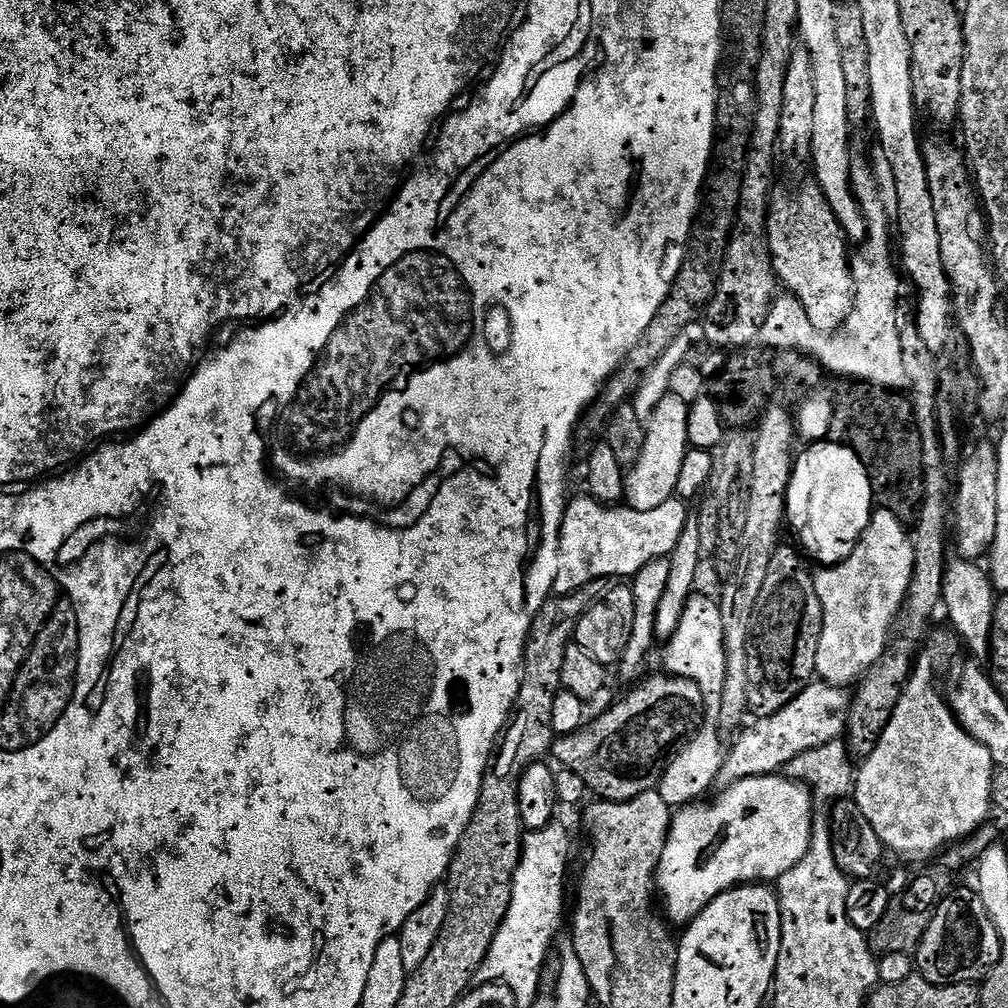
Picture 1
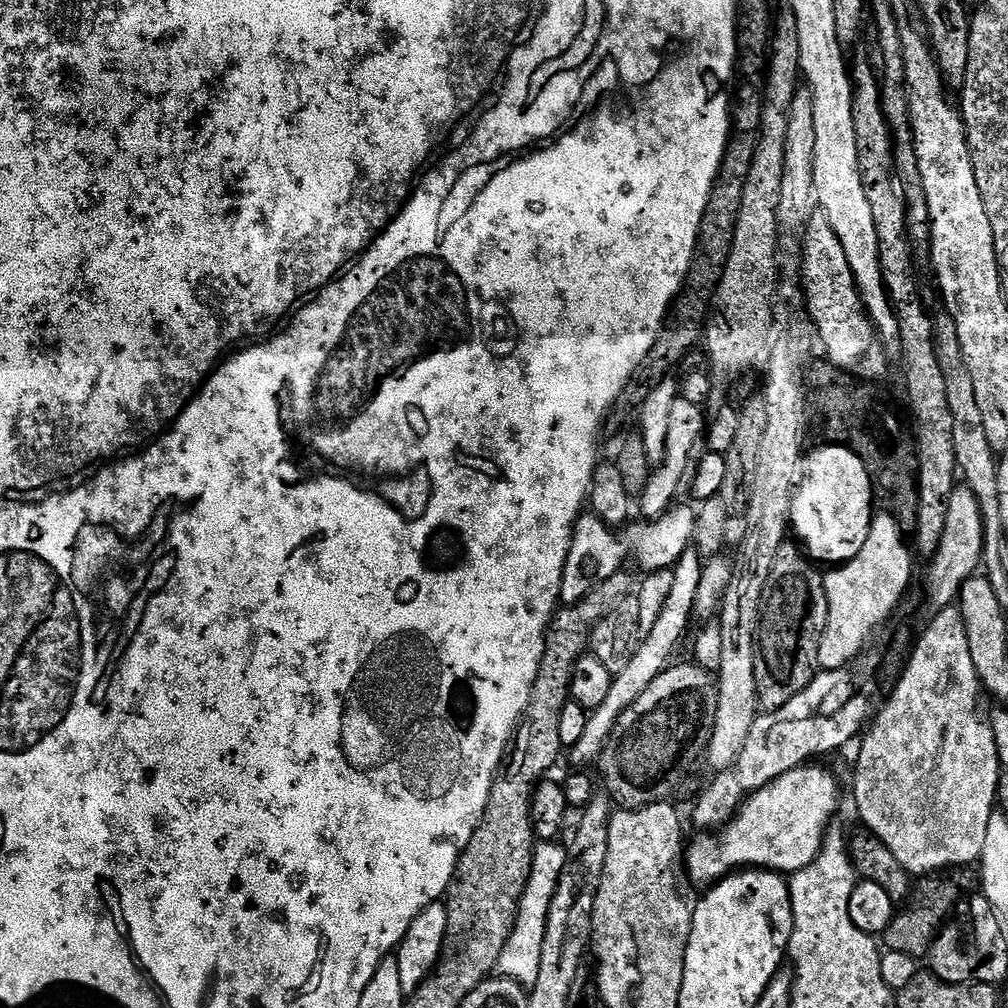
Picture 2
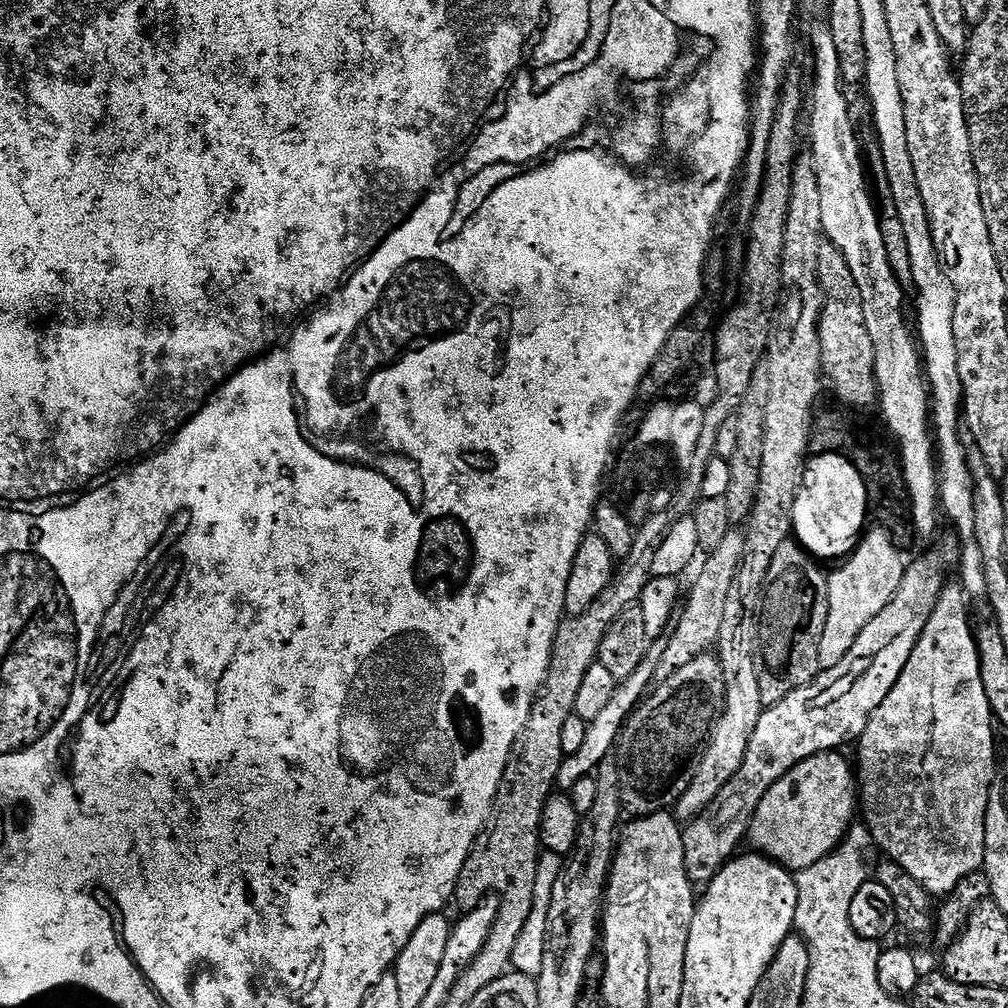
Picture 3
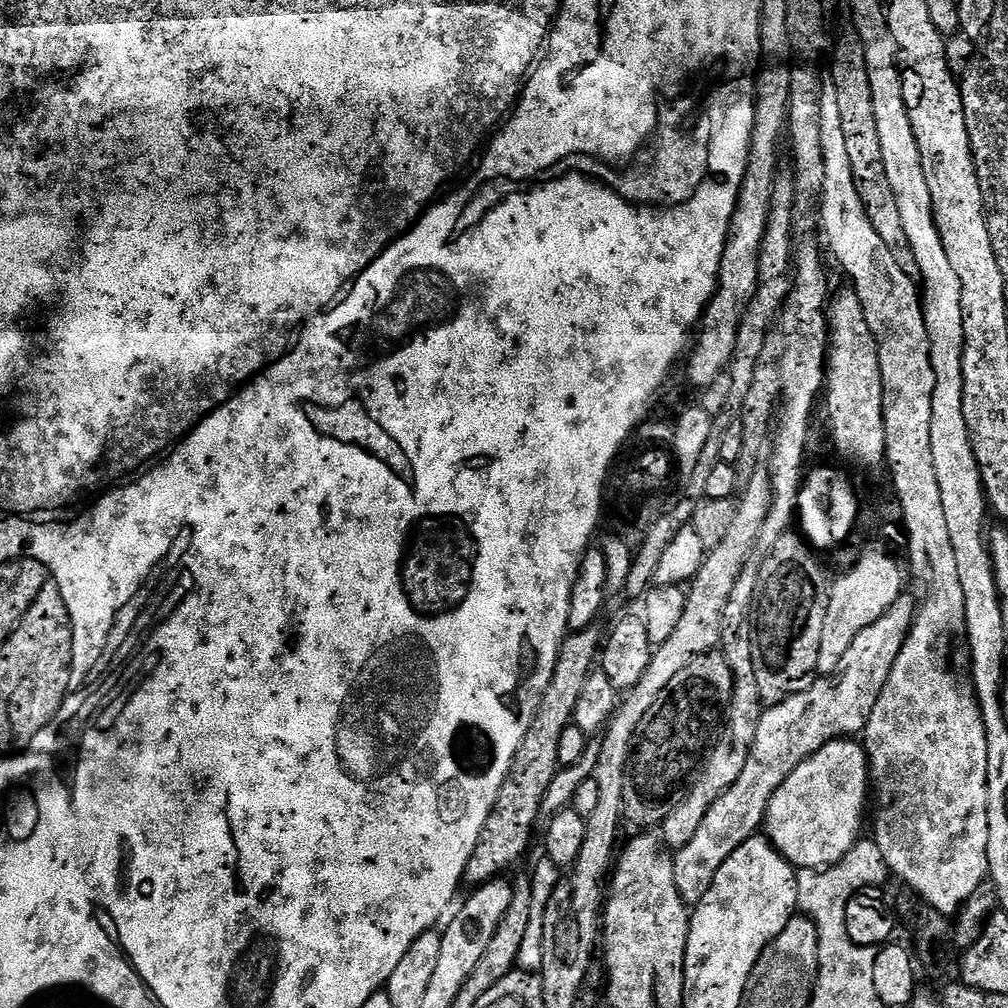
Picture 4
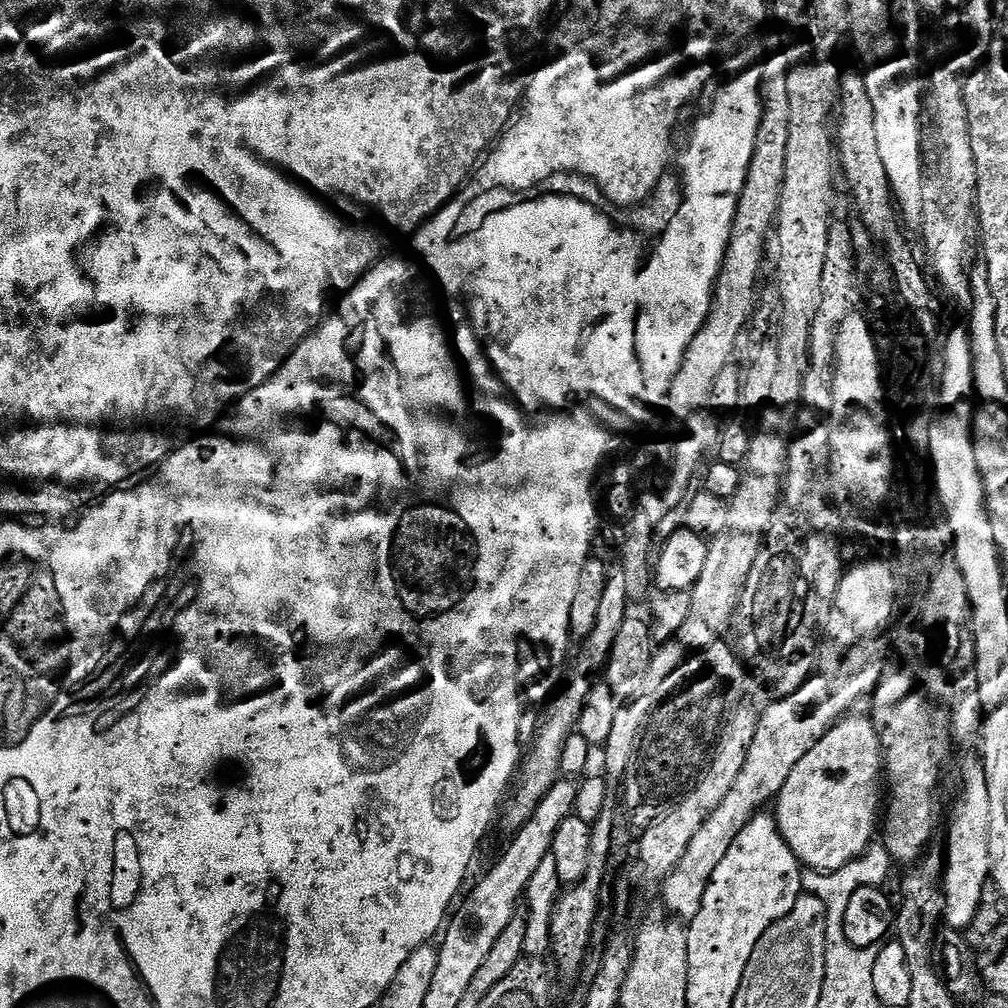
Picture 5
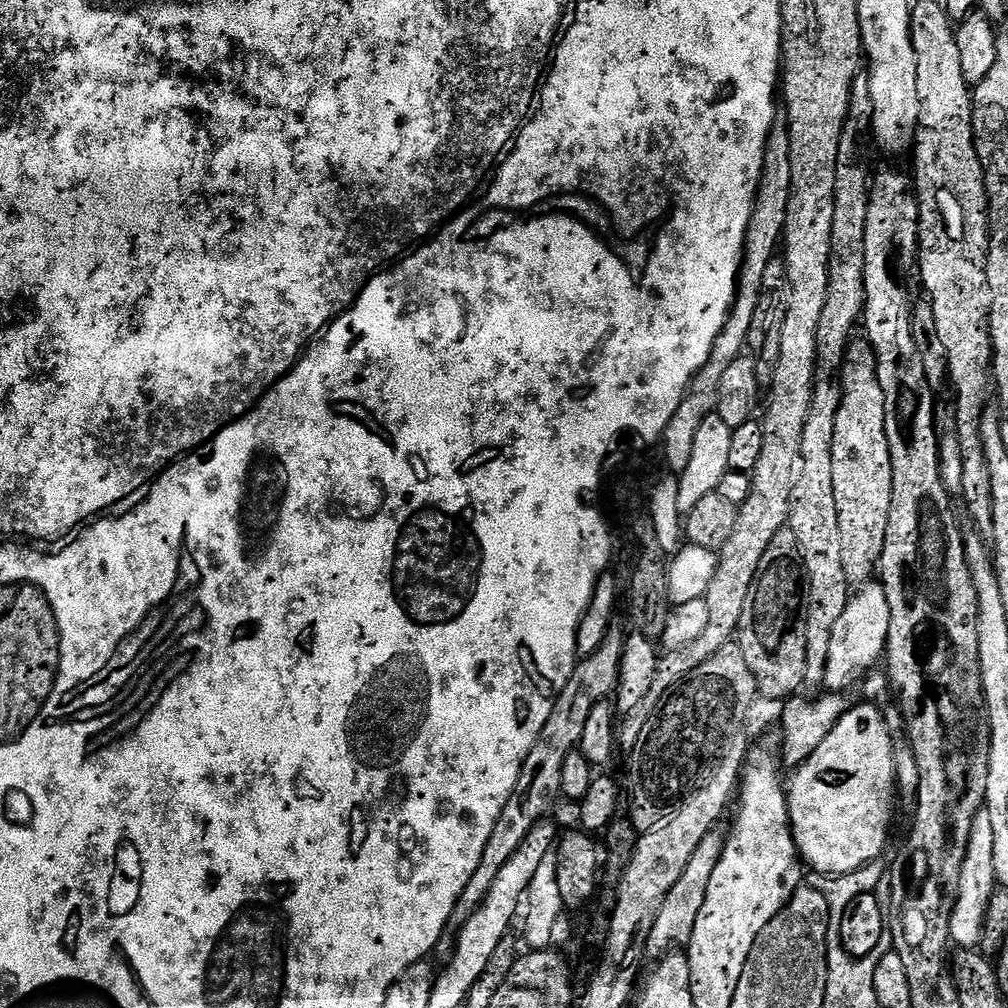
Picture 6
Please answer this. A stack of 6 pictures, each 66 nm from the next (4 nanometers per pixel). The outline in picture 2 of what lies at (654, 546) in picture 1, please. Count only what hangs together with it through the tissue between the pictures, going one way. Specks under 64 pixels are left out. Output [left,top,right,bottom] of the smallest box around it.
[560,506,695,604]

